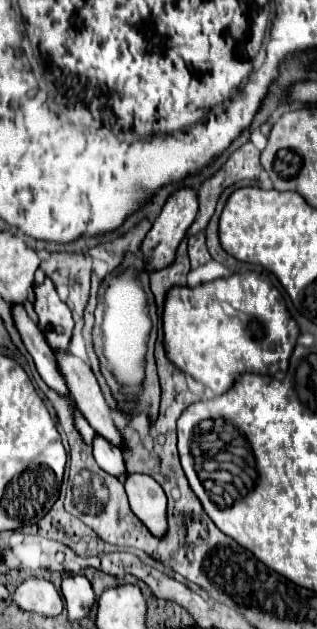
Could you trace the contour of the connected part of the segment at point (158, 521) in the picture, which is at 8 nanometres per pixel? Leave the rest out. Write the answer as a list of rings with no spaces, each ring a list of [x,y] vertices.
[[[129,474],[125,490],[133,514],[147,526],[153,536],[167,534],[167,496],[163,488],[147,474]]]

